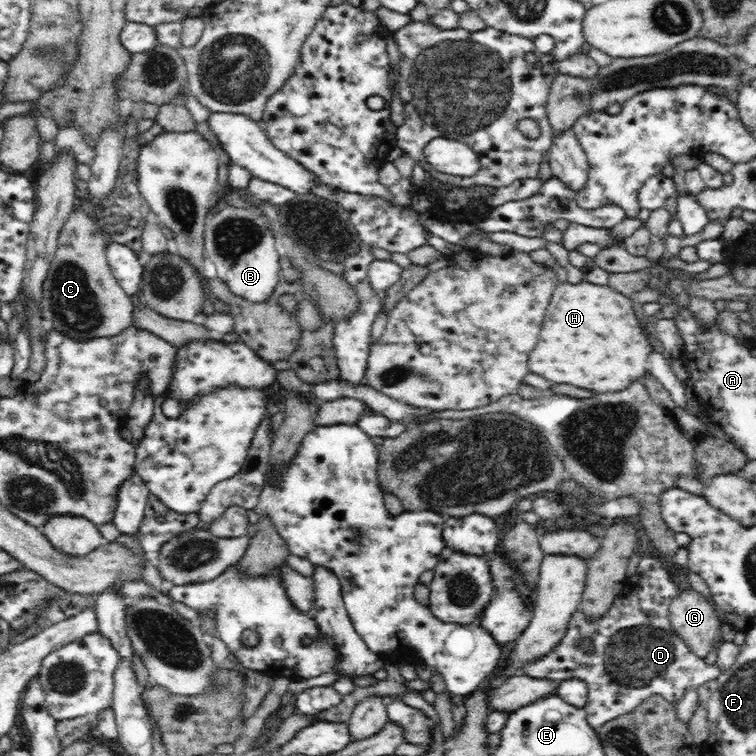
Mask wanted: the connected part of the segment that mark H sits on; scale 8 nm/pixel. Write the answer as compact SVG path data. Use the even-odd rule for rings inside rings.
M584 280L577 284L560 282L546 308L538 344L530 351L527 363L530 373L544 376L554 384L564 382L592 392L620 392L624 384L632 384L632 380L640 381L640 378L650 374L646 367L650 350L652 345L634 314L631 297L612 291L608 285L598 286Z

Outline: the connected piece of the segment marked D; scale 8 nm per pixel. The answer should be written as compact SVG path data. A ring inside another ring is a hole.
M642 557L636 572L625 578L620 594L600 618L591 620L582 609L577 609L570 617L566 632L561 636L556 648L550 649L548 653L532 661L522 663L517 668L517 672L533 679L563 681L576 677L578 680L583 680L588 687L588 698L584 709L587 712L587 720L596 730L608 721L630 714L636 706L640 706L640 703L652 694L660 694L666 701L678 703L687 691L696 691L704 683L716 682L723 670L722 667L710 666L702 662L702 658L691 654L684 641L670 628L668 612L673 600L680 596L674 588L676 588L676 582L672 582L670 572L660 558ZM580 638L589 638L591 651L584 651L576 645Z

